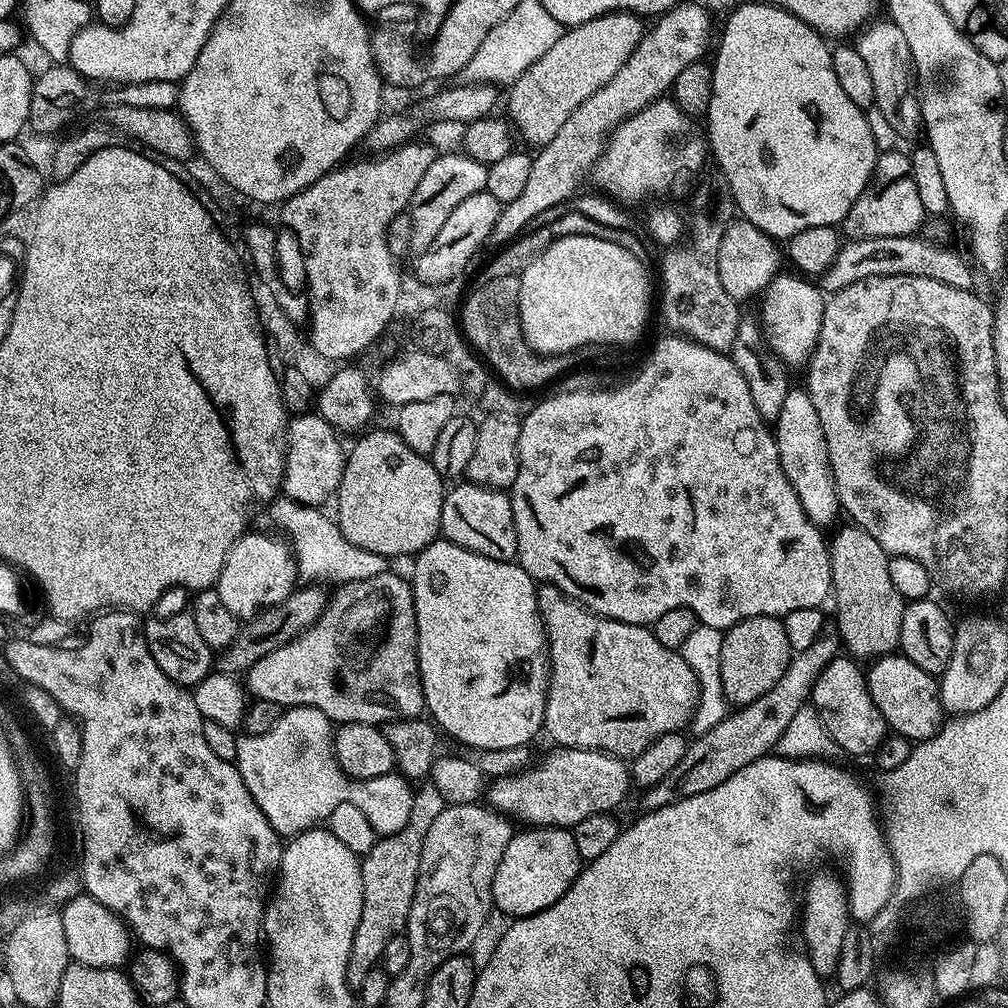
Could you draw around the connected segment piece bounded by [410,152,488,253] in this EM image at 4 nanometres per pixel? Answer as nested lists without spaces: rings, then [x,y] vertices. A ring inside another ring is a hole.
[[[452,152],[446,153],[445,156],[444,153],[437,155],[430,170],[426,170],[426,174],[422,174],[422,178],[418,182],[418,190],[412,195],[410,208],[412,246],[417,253],[425,252],[430,246],[430,242],[434,242],[434,238],[438,238],[442,225],[445,224],[446,218],[450,218],[450,214],[454,214],[458,202],[470,198],[470,194],[478,194],[486,189],[488,165],[470,158],[467,154],[459,155],[455,156]]]

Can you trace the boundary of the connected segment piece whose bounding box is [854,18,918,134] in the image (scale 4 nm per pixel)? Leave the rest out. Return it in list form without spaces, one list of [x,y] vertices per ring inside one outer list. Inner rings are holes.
[[[883,18],[877,24],[869,23],[860,41],[855,41],[854,47],[866,62],[870,70],[870,79],[874,82],[874,107],[886,114],[886,122],[894,126],[897,134],[917,131],[918,128],[918,101],[910,91],[910,61],[908,47],[902,30],[892,23],[891,19]]]

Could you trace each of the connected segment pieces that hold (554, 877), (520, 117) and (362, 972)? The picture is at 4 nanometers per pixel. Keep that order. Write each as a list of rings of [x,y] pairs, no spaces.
[[[529,827],[512,837],[502,862],[498,862],[492,883],[492,902],[497,913],[509,918],[533,916],[558,902],[582,871],[578,845],[567,828]]]
[[[607,12],[585,24],[577,24],[561,31],[558,42],[530,65],[526,71],[512,81],[508,92],[507,119],[515,129],[535,146],[542,146],[558,134],[558,130],[630,58],[646,31],[646,24],[634,12]]]
[[[431,782],[421,783],[413,794],[413,805],[406,826],[397,833],[379,837],[377,844],[362,856],[362,918],[358,918],[358,930],[354,932],[352,954],[348,959],[348,982],[353,989],[360,990],[367,982],[372,967],[375,964],[377,967],[383,961],[386,942],[407,929],[410,906],[416,893],[422,863],[423,842],[430,826],[438,819],[438,814],[442,814],[444,807],[444,796],[435,785]]]

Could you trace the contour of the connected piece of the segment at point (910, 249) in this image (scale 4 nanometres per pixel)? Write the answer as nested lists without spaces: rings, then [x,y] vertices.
[[[923,235],[899,236],[898,238],[868,238],[866,240],[848,240],[841,243],[833,264],[823,275],[822,288],[831,294],[862,278],[875,276],[909,276],[910,278],[931,278],[933,282],[942,282],[945,286],[954,286],[954,290],[973,291],[972,272],[974,268],[967,259],[963,260],[952,248],[944,244],[935,244],[932,240],[923,240]]]

